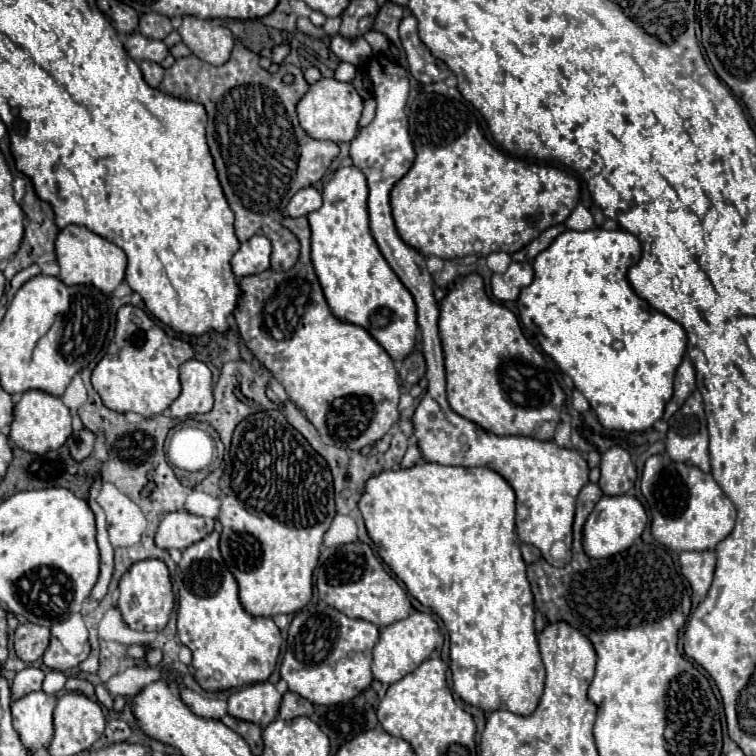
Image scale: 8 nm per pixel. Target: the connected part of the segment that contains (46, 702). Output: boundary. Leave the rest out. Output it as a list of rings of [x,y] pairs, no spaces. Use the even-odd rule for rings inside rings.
[[[30,692],[18,700],[12,700],[12,718],[14,728],[20,734],[24,746],[30,752],[46,748],[54,730],[52,730],[52,712],[56,700],[54,696],[40,692]]]

